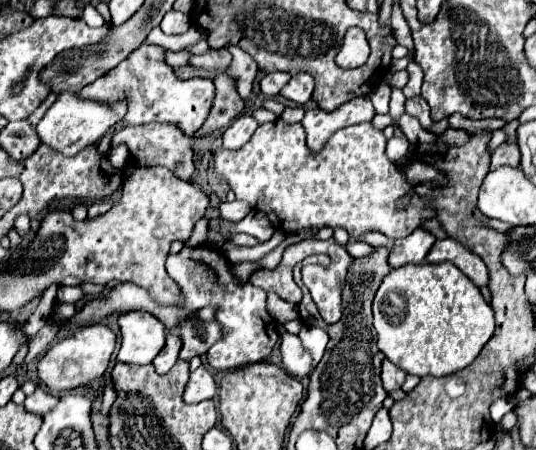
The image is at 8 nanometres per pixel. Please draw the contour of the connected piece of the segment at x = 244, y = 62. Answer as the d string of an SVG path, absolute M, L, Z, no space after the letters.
M228 47L230 53L232 53L232 63L228 67L228 77L236 79L236 89L238 89L238 95L242 95L242 99L246 99L250 93L252 93L252 83L254 83L254 77L258 75L258 69L256 69L256 63L254 59L250 59L246 55L246 51L240 51L240 49L232 49Z

